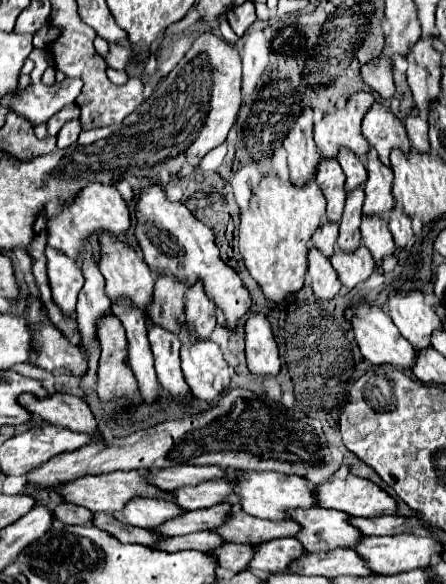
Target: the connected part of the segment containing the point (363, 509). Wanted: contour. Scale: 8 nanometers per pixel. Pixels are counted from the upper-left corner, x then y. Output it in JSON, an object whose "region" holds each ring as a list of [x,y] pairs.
{"region":[[[347,474],[345,478],[333,476],[317,486],[319,506],[343,510],[351,516],[377,518],[397,512],[397,500],[381,490],[367,478]]]}

